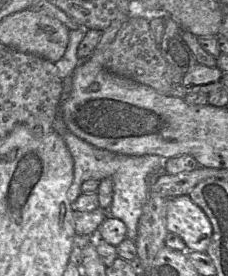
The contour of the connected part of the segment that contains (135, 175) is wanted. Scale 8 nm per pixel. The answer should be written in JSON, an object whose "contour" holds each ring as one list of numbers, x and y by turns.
{"contour":[[59,112,54,120,53,128,65,141,74,160,74,179,68,191,70,203,75,202,82,194,81,186,84,181,97,180,100,182,104,178,110,178,113,182,114,193,109,215,123,221,127,227,127,238,135,241,138,221,142,214,143,206,149,197,150,177,153,177,155,173,164,172,167,158,159,155,129,156,95,147,71,133]]}

